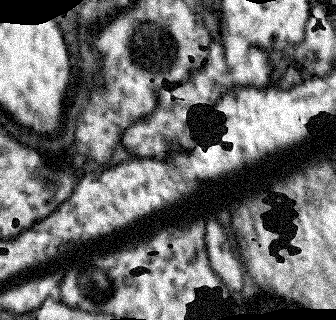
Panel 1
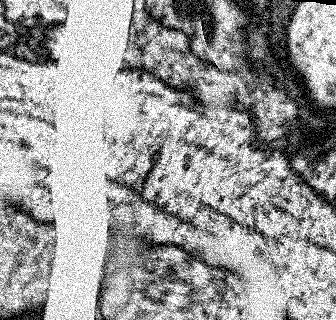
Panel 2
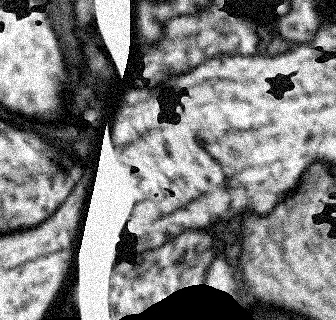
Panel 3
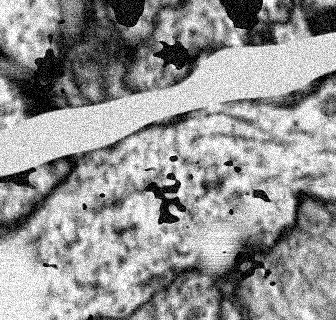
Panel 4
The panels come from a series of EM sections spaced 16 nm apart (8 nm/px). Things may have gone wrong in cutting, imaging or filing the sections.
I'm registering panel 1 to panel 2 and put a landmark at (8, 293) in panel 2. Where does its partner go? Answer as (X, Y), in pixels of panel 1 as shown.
(287, 271)

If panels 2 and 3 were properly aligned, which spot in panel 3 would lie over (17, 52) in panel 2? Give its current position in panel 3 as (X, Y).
(283, 46)

